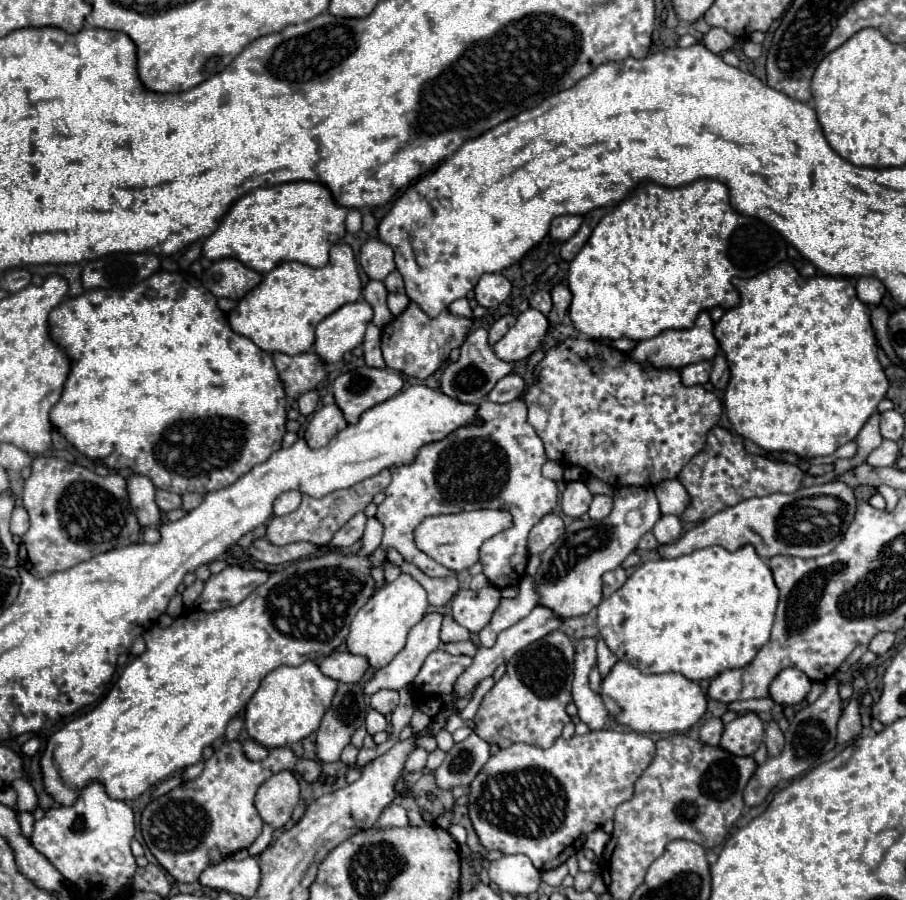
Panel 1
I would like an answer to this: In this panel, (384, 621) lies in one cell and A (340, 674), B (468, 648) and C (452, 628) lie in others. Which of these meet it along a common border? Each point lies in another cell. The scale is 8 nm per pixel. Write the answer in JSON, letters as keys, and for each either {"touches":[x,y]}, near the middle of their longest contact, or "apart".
{"A":{"touches":[362,655]},"B":"apart","C":"apart"}

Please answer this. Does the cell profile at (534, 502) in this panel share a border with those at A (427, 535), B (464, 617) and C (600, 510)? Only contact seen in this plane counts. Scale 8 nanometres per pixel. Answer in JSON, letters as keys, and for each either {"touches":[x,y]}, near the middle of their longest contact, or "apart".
{"A":{"touches":[455,513]},"B":{"touches":[495,586]},"C":"apart"}

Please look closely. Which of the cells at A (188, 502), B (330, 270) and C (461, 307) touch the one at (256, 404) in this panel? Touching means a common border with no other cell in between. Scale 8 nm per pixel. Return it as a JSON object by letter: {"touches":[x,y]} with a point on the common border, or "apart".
{"A":{"touches":[193,491]},"B":{"touches":[245,336]},"C":"apart"}

